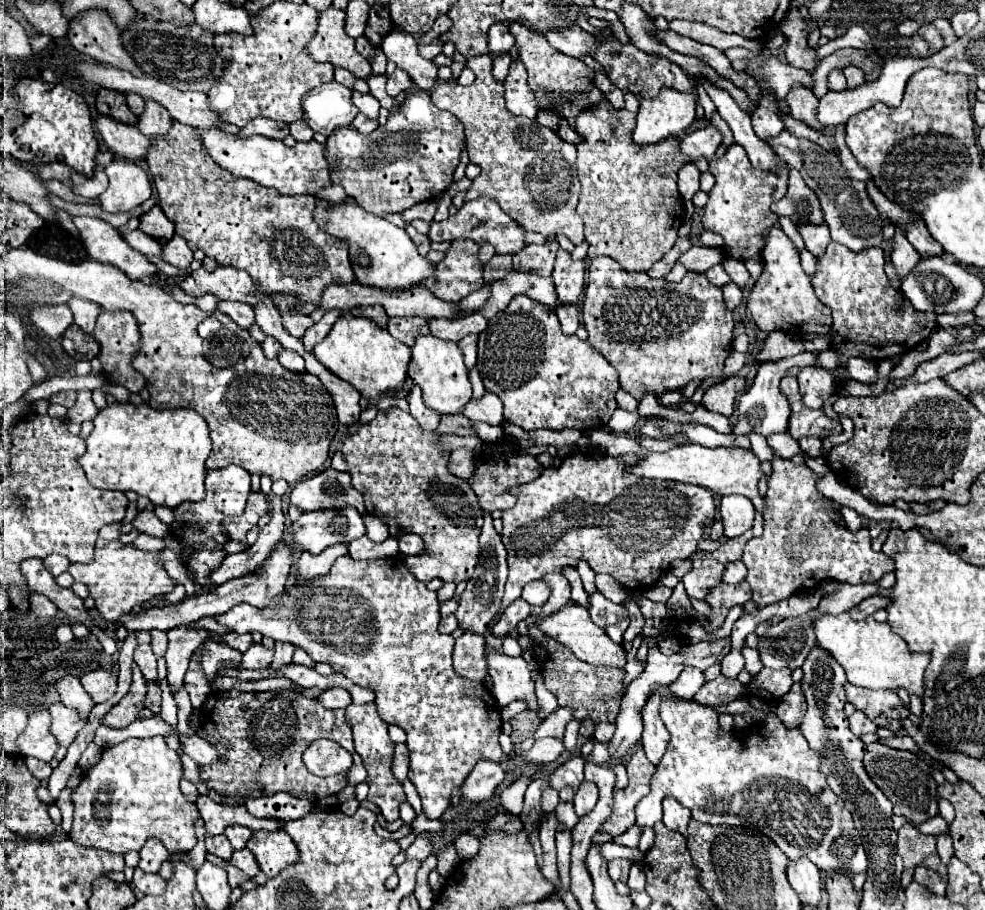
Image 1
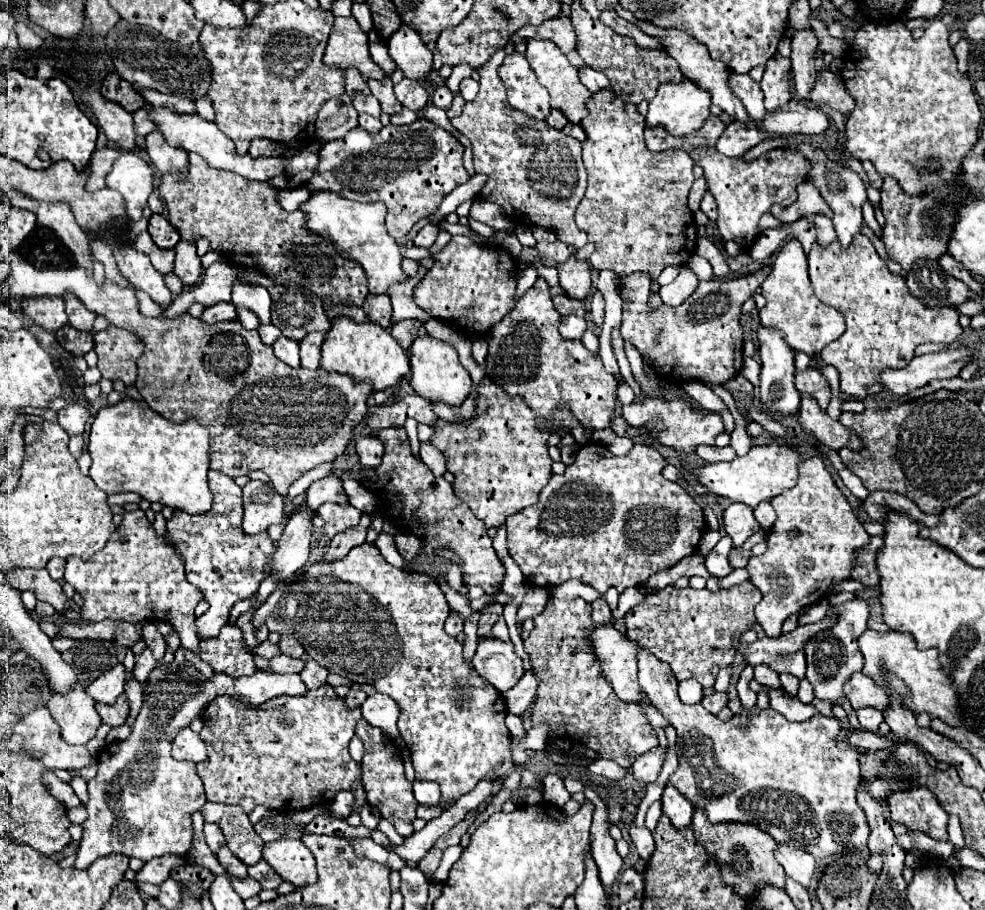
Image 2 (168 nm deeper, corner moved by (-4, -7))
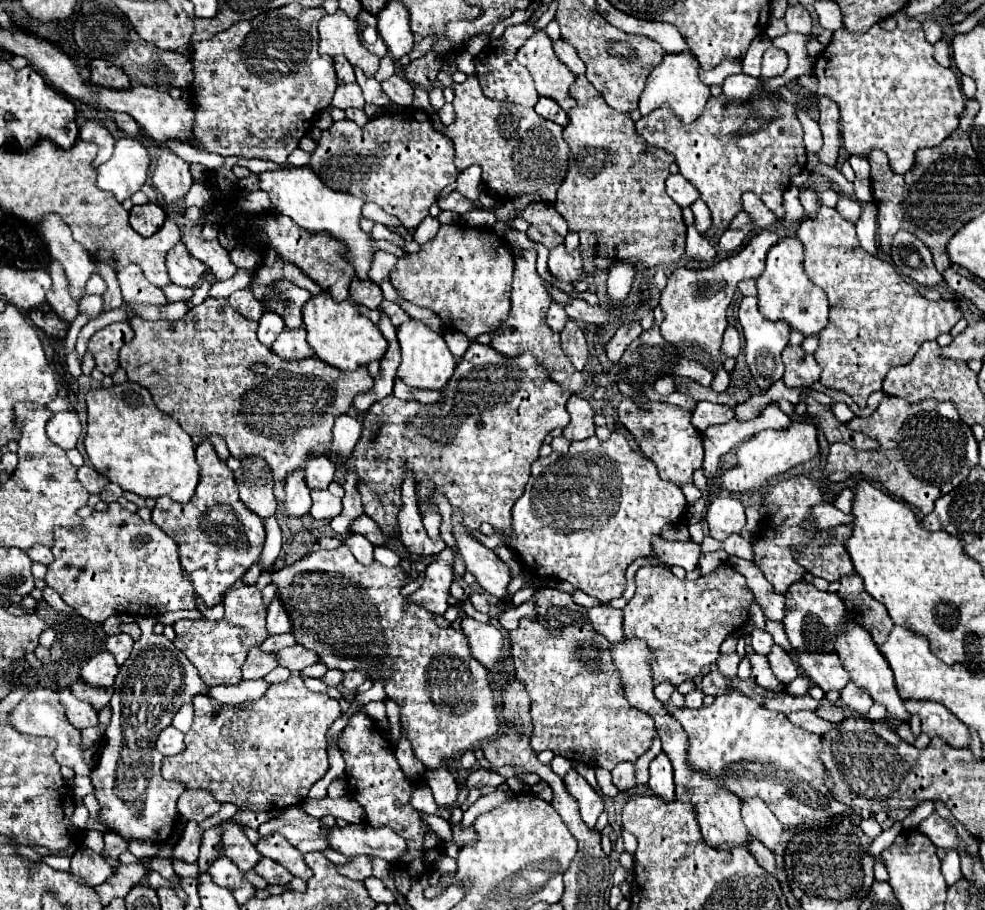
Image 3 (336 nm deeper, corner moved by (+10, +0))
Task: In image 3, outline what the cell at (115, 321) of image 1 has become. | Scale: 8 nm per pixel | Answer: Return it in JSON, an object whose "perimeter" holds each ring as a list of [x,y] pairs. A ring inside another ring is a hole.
{"perimeter":[[[127,321],[123,323],[111,323],[103,329],[99,329],[89,339],[89,353],[95,359],[95,369],[99,369],[103,375],[113,375],[119,369],[119,349],[133,339],[133,329]]]}

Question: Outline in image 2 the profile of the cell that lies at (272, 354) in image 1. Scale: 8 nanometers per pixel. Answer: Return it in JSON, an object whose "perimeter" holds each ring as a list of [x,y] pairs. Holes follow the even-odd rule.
{"perimeter":[[[259,324],[257,332],[259,332],[259,336],[261,336],[261,340],[263,340],[265,344],[273,344],[273,342],[281,336],[281,330],[275,328],[273,324]]]}

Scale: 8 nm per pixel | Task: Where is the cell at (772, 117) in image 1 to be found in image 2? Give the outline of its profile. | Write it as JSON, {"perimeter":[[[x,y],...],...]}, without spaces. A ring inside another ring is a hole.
{"perimeter":[[[775,54],[767,66],[761,80],[761,90],[765,94],[765,108],[775,110],[791,100],[791,62],[781,54]]]}

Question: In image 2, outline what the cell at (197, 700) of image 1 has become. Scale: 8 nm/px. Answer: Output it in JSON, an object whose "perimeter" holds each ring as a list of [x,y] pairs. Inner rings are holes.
{"perimeter":[[[143,510],[125,512],[115,534],[109,538],[105,548],[101,552],[97,552],[93,558],[89,558],[89,560],[67,558],[65,582],[71,584],[77,590],[77,594],[81,594],[81,598],[83,598],[83,606],[79,610],[81,618],[85,618],[89,622],[119,618],[119,620],[127,620],[131,624],[137,624],[143,620],[145,622],[169,622],[181,634],[181,644],[187,650],[193,650],[197,654],[195,648],[199,646],[199,636],[195,636],[193,610],[203,600],[203,592],[187,580],[185,570],[183,570],[183,556],[179,556],[175,546],[169,546],[169,542],[163,536],[155,534],[155,530]]]}

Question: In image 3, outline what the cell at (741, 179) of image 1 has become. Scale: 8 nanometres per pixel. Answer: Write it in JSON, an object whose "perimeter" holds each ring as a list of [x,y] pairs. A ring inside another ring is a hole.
{"perimeter":[[[723,95],[711,97],[703,109],[703,115],[697,117],[691,125],[677,121],[665,107],[641,117],[635,123],[637,133],[645,139],[647,145],[661,147],[675,157],[681,175],[697,187],[701,199],[707,203],[713,215],[713,227],[721,231],[725,231],[731,219],[743,209],[743,193],[751,191],[759,197],[771,199],[771,193],[777,195],[775,179],[791,179],[793,173],[805,169],[803,129],[797,119],[795,107],[785,101],[781,103],[785,105],[785,117],[781,117],[781,121],[773,121],[773,125],[765,125],[765,129],[751,133],[741,141],[719,143],[713,147],[713,141],[729,141],[729,133],[733,133],[733,129],[741,125],[741,109],[745,109],[747,103],[735,103],[737,101],[729,103]]]}

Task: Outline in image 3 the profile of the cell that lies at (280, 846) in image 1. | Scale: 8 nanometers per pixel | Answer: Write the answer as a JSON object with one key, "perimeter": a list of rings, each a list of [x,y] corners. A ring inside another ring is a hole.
{"perimeter":[[[269,833],[269,835],[261,837],[255,847],[263,857],[277,861],[291,875],[295,875],[303,881],[307,881],[313,875],[313,873],[309,873],[309,867],[305,865],[301,851],[297,847],[293,847],[281,833]]]}

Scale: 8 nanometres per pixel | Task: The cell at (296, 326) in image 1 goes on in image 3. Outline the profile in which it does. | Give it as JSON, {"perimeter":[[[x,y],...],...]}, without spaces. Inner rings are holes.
{"perimeter":[[[279,279],[269,285],[259,285],[259,283],[251,281],[249,289],[261,301],[263,311],[277,313],[289,329],[297,329],[303,325],[301,309],[311,297],[311,293],[307,289],[301,289],[287,279]]]}

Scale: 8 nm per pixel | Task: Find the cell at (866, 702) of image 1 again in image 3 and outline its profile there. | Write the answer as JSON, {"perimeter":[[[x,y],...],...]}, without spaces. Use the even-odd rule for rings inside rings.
{"perimeter":[[[797,653],[799,663],[805,667],[807,675],[825,691],[843,691],[845,685],[851,681],[851,673],[841,665],[837,653]]]}

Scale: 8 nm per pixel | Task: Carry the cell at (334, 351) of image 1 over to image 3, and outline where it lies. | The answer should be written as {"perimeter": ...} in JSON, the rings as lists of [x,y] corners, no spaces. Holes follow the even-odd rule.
{"perimeter":[[[319,293],[305,303],[303,309],[303,327],[307,329],[307,343],[315,351],[315,357],[339,371],[355,371],[361,365],[371,361],[381,361],[387,351],[387,341],[383,333],[357,311],[353,301],[337,303],[327,293]]]}

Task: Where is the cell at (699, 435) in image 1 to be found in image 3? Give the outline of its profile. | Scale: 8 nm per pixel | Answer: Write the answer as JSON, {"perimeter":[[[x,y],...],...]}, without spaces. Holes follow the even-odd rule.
{"perimeter":[[[573,395],[567,401],[567,411],[571,415],[571,423],[563,429],[563,437],[567,437],[569,441],[575,439],[587,439],[595,433],[595,409],[583,399]]]}

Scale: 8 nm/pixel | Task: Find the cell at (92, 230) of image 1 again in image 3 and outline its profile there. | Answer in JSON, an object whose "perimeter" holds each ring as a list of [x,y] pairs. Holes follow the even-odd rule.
{"perimeter":[[[131,263],[117,273],[121,293],[125,303],[149,303],[149,305],[165,305],[167,299],[163,291],[155,285],[151,285],[145,275],[141,273],[141,267]]]}

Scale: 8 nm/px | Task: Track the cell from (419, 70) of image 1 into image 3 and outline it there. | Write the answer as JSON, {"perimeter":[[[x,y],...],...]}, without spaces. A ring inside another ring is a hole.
{"perimeter":[[[389,1],[377,15],[377,31],[395,61],[413,49],[413,33],[409,29],[409,13],[399,1]]]}

